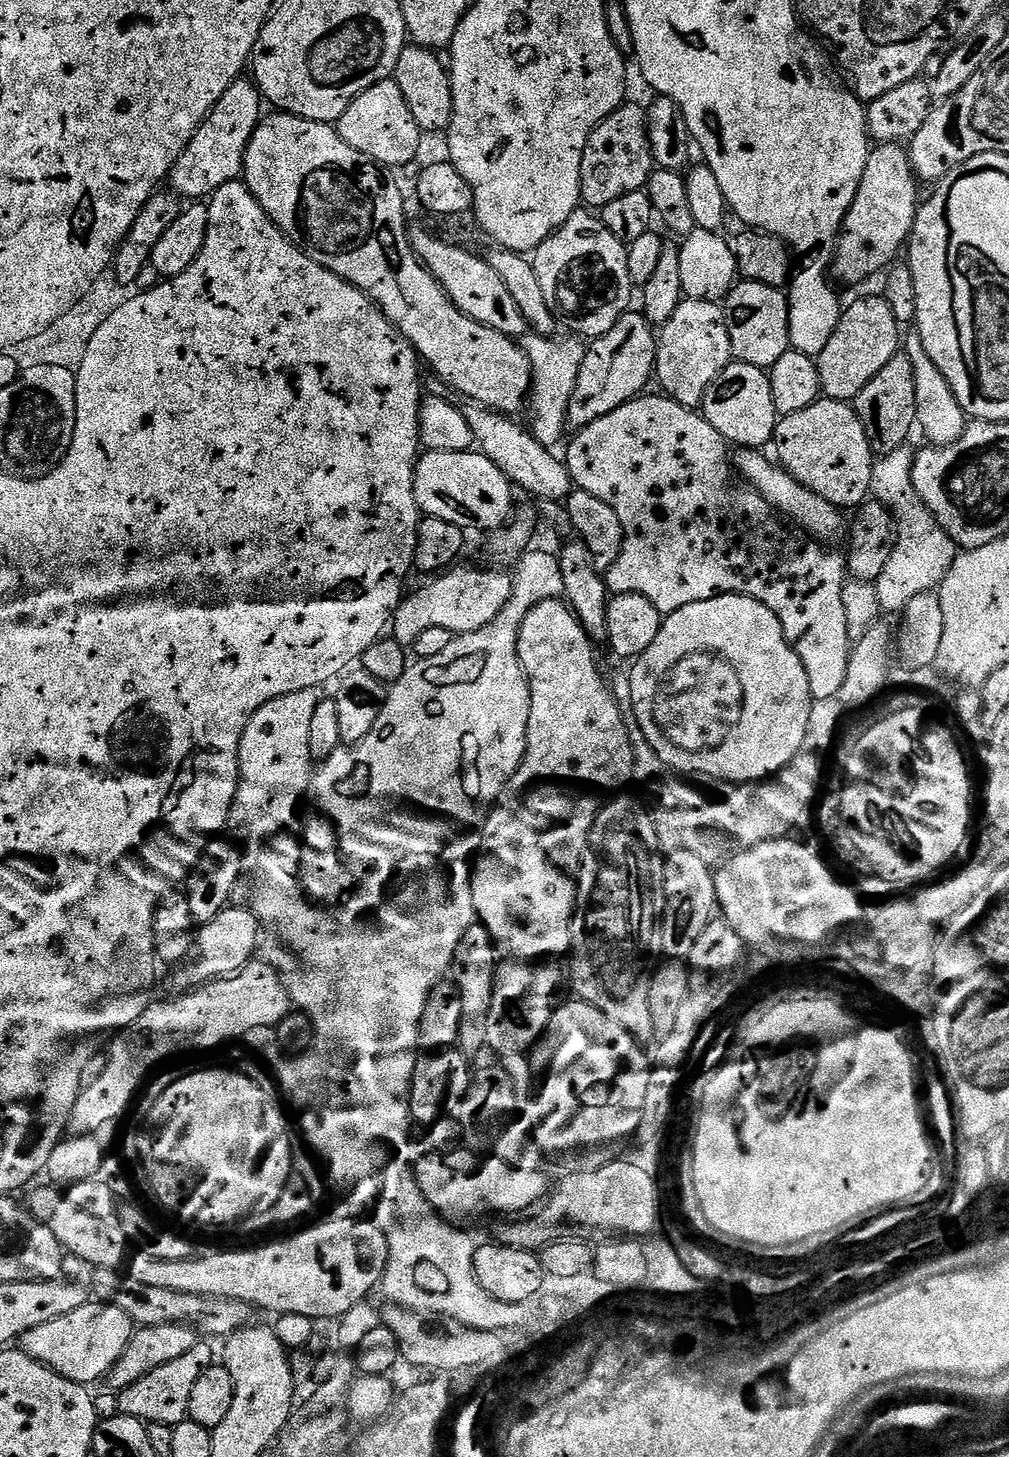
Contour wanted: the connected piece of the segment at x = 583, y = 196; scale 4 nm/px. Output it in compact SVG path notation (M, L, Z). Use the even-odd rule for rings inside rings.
M626 102L607 116L594 134L590 134L590 142L582 154L580 175L580 199L589 209L605 208L610 202L622 198L622 194L639 192L647 185L654 171L647 122L644 104Z

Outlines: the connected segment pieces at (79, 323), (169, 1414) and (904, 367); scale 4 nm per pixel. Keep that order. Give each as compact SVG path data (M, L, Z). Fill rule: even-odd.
M107 275L94 282L91 290L74 308L62 314L62 318L58 318L58 322L54 322L50 330L42 330L38 338L26 338L26 342L11 349L10 353L24 368L62 366L73 370L79 369L82 358L86 358L86 346L90 346L90 338L94 338L98 326L102 326L102 322L106 322L106 318L110 318L110 314L114 314L114 310L118 310L118 306L124 304L125 299L125 285L119 283L115 275ZM80 312L84 312L84 316Z
M197 1342L194 1350L186 1350L186 1354L174 1358L174 1362L166 1362L166 1366L158 1366L158 1370L146 1374L146 1378L134 1382L134 1386L119 1389L119 1415L138 1418L147 1425L165 1424L171 1428L187 1420L190 1410L190 1393L198 1383L198 1378L202 1378L206 1370L214 1367L212 1348L204 1343L208 1342Z
M898 354L862 386L856 395L854 407L862 426L868 435L868 441L877 457L890 454L909 443L908 435L916 423L916 395L914 394L914 366L907 354Z

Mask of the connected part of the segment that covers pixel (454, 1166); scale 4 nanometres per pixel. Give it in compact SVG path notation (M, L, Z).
M472 1150L427 1155L415 1161L416 1181L422 1194L426 1194L426 1202L446 1220L464 1222L460 1220L484 1216L487 1212L524 1214L535 1209L550 1192L550 1183L543 1171L514 1170L514 1166L502 1162L495 1154L488 1154L485 1160Z

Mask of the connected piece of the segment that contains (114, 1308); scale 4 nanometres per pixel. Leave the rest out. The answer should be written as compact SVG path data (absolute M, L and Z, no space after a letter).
M89 1302L70 1314L62 1314L62 1318L54 1318L54 1322L44 1322L42 1326L34 1326L34 1330L26 1330L18 1344L30 1358L62 1374L62 1378L92 1386L95 1380L103 1381L122 1358L133 1331L132 1319L117 1304Z

